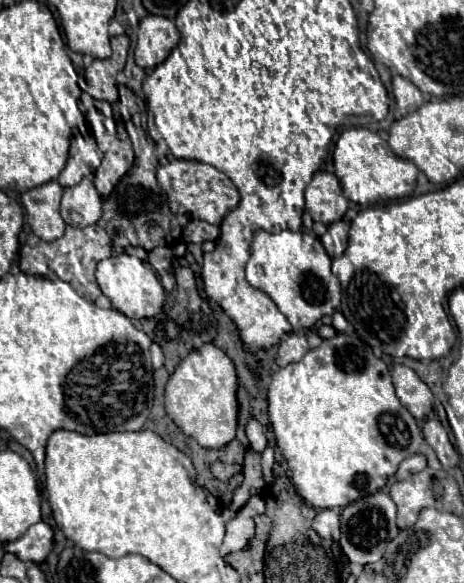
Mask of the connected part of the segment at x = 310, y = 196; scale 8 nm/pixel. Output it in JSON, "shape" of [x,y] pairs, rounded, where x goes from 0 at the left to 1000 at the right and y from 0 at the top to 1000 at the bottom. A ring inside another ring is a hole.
{"shape":[[[683,293],[657,321],[657,358],[670,365],[675,379],[700,386],[735,379],[752,355],[752,345],[735,331],[731,307],[718,297]]]}

